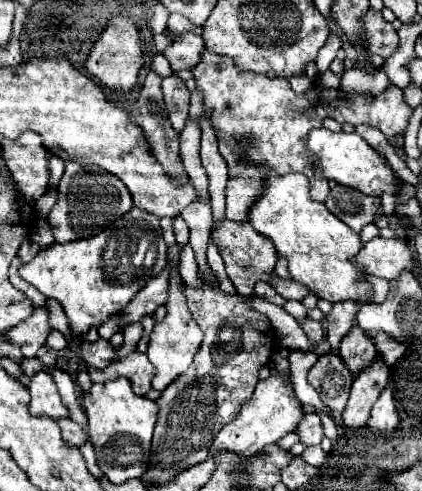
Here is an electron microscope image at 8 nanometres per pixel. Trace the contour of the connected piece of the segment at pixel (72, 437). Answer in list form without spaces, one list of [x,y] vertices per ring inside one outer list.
[[[60,419],[58,425],[62,429],[62,437],[66,439],[68,447],[82,447],[90,439],[88,433],[80,425],[76,425],[74,421],[70,421],[70,419]]]

